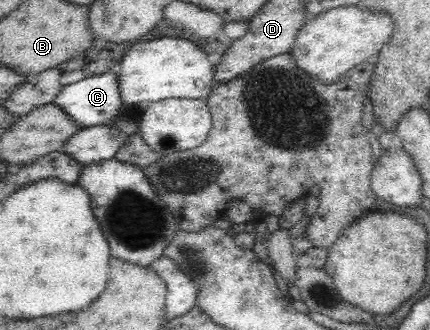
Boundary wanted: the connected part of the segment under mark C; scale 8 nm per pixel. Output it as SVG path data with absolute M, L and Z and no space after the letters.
M111 72L95 74L66 85L54 99L54 103L62 107L62 110L83 128L110 124L125 107L125 103L120 98L118 74Z

